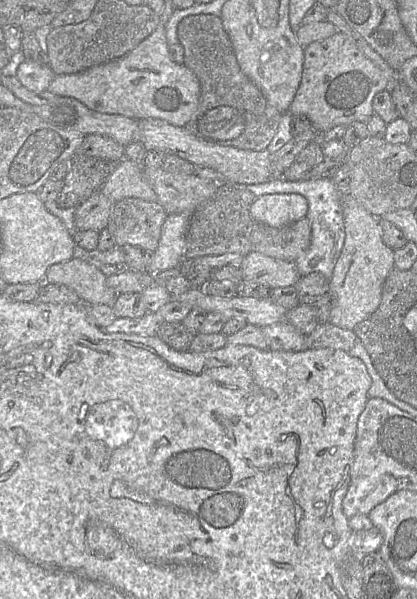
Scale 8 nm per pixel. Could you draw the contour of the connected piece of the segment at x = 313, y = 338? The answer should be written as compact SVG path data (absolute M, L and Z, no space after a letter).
M331 323L320 324L312 333L306 335L307 350L331 348L349 352L357 336L351 330L341 329Z

